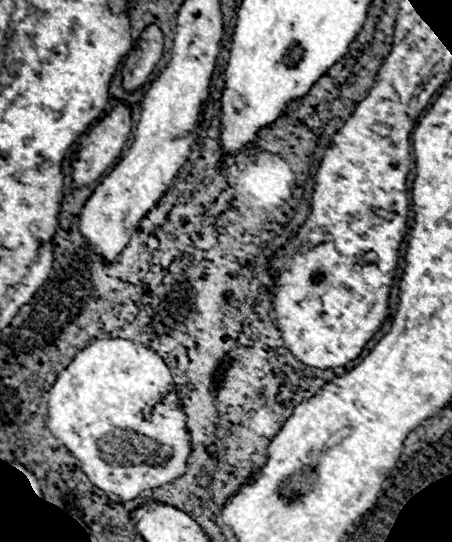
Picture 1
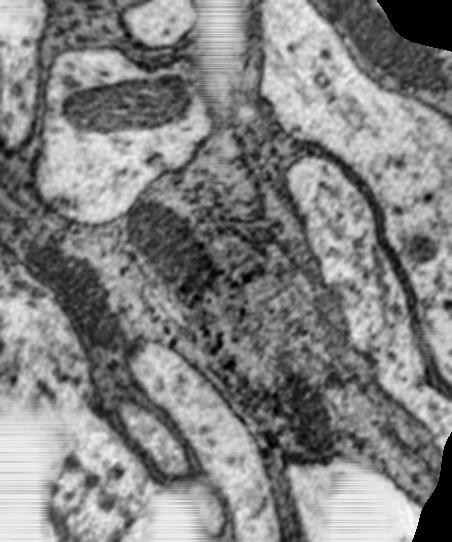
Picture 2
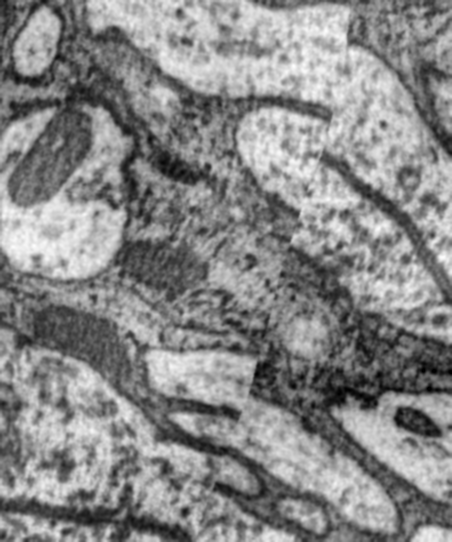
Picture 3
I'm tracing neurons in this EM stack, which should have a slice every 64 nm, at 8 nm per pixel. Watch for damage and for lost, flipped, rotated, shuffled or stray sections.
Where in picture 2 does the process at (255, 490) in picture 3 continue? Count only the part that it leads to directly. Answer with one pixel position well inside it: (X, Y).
(147, 431)

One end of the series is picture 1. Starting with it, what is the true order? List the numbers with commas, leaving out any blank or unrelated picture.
1, 3, 2

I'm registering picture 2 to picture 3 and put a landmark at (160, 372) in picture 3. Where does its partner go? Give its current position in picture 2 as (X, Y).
(127, 347)

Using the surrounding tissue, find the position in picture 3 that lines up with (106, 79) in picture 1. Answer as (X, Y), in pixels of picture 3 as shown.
(250, 516)

